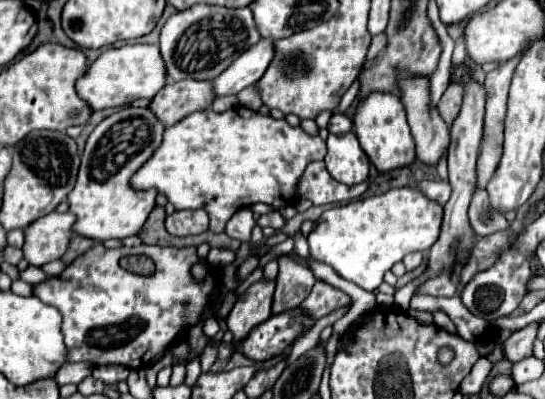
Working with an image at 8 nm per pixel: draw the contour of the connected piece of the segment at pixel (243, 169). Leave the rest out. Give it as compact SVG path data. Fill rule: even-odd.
M234 107L224 113L196 111L182 119L180 123L166 127L164 141L140 167L140 171L132 177L132 185L136 189L152 189L156 187L160 193L168 197L168 201L176 209L206 209L210 215L210 231L224 233L228 219L240 209L254 203L266 203L274 209L282 209L286 205L296 203L296 189L300 183L300 175L304 173L306 165L324 159L326 145L322 147L322 139L318 135L308 135L300 125L292 127L286 119L272 119L268 115L256 113L246 107Z

